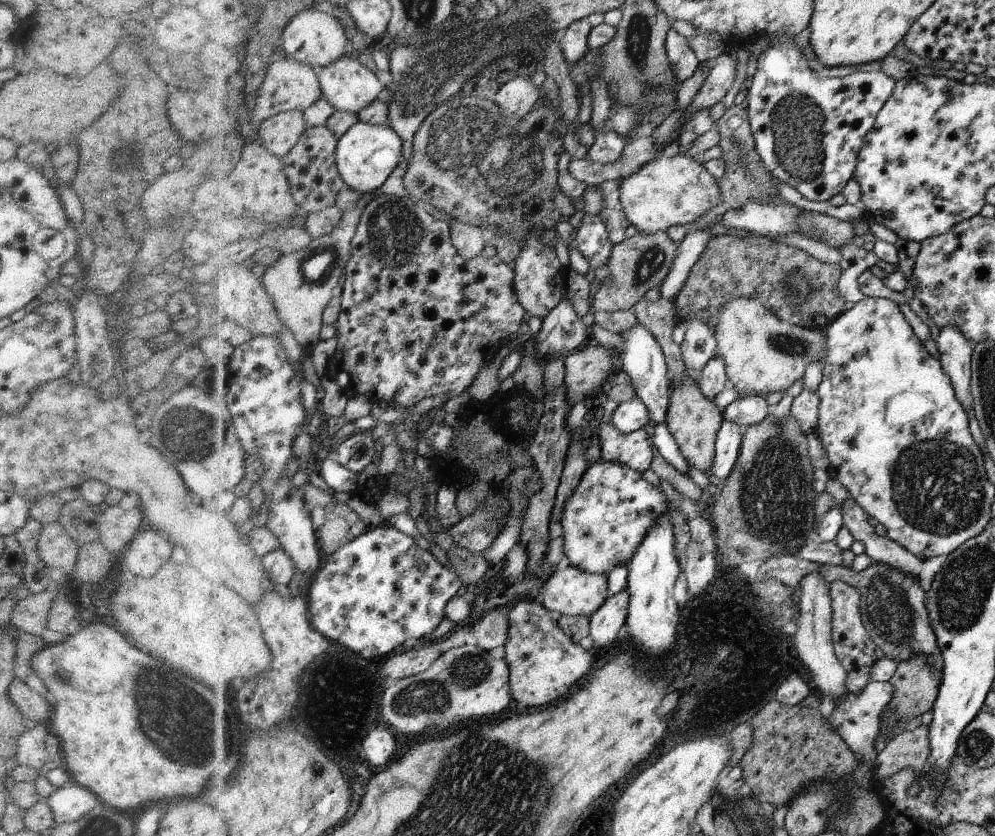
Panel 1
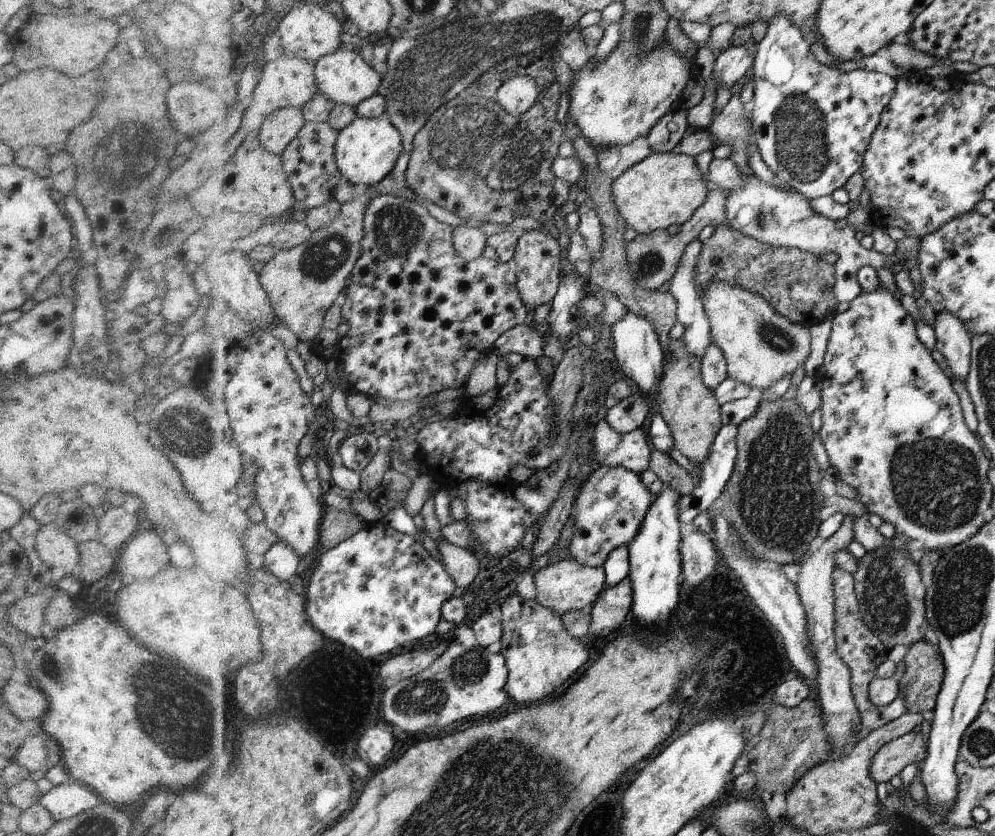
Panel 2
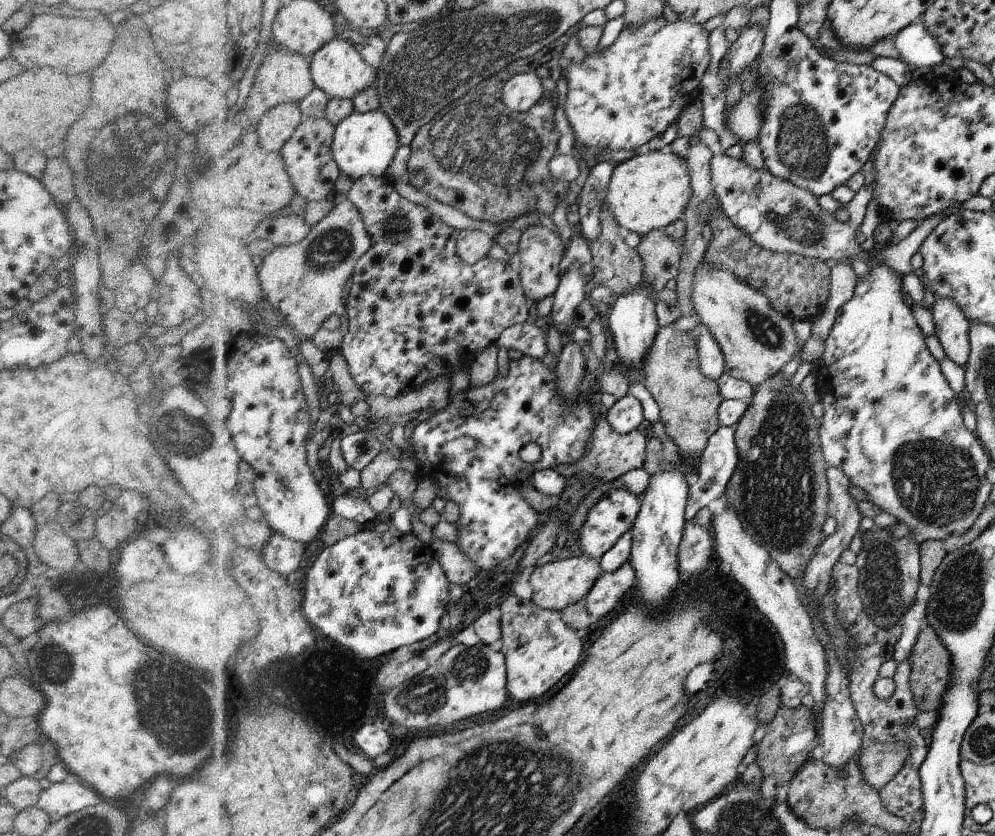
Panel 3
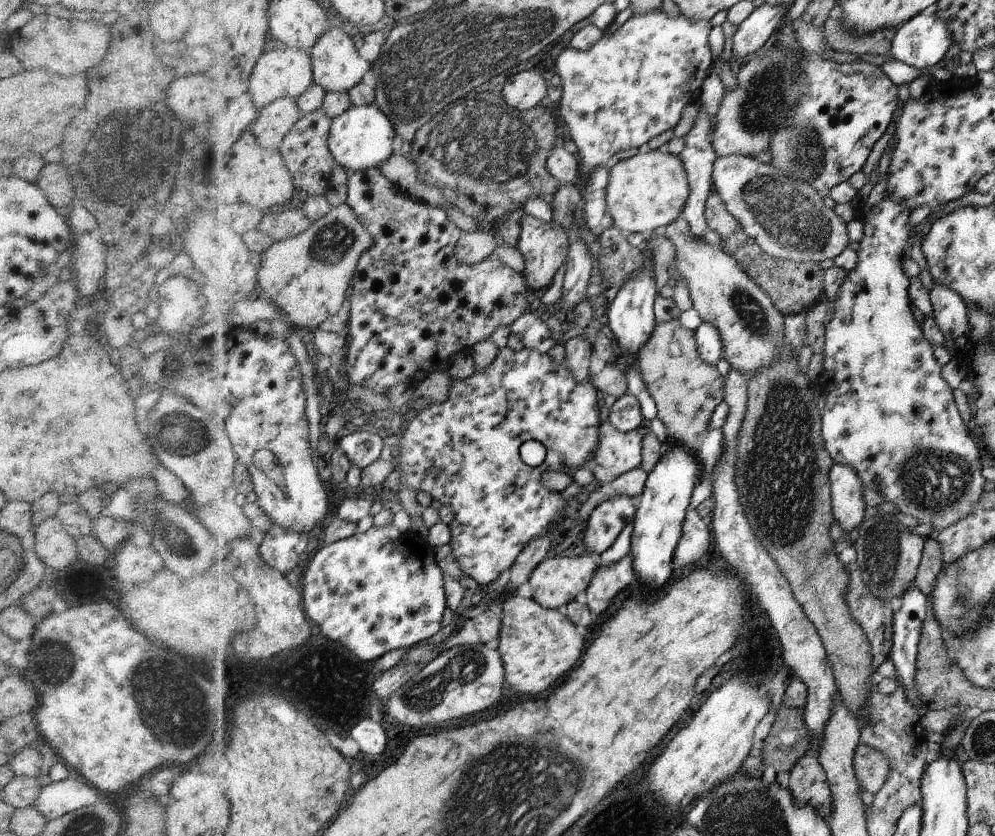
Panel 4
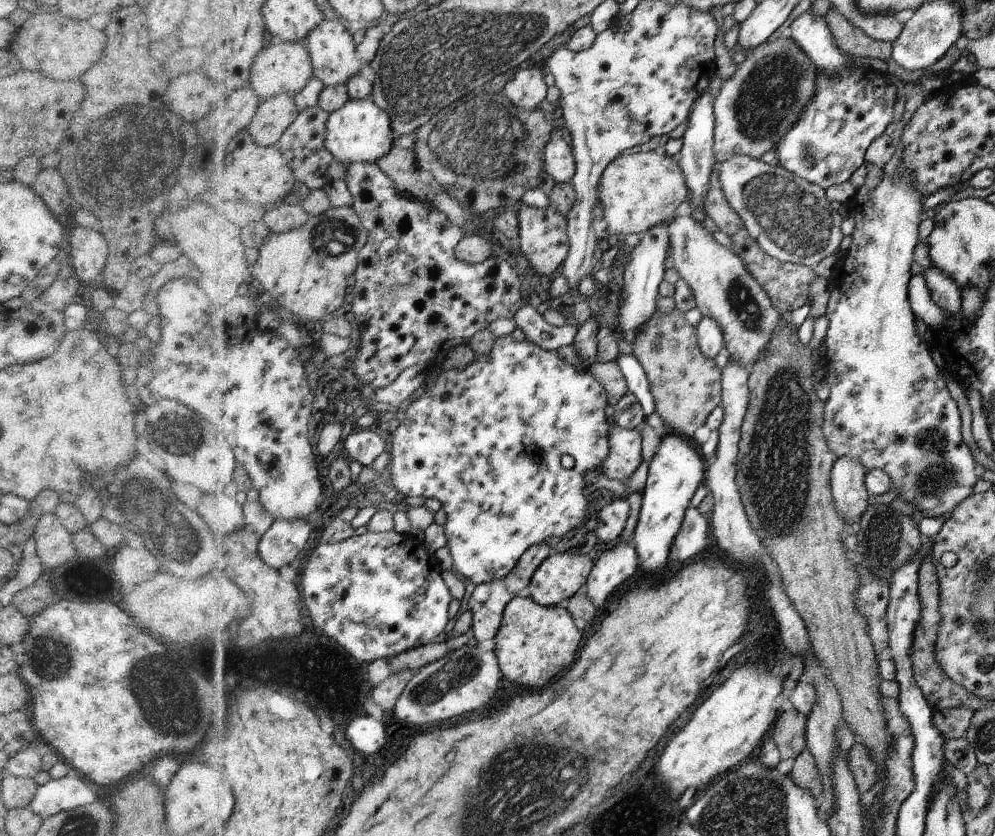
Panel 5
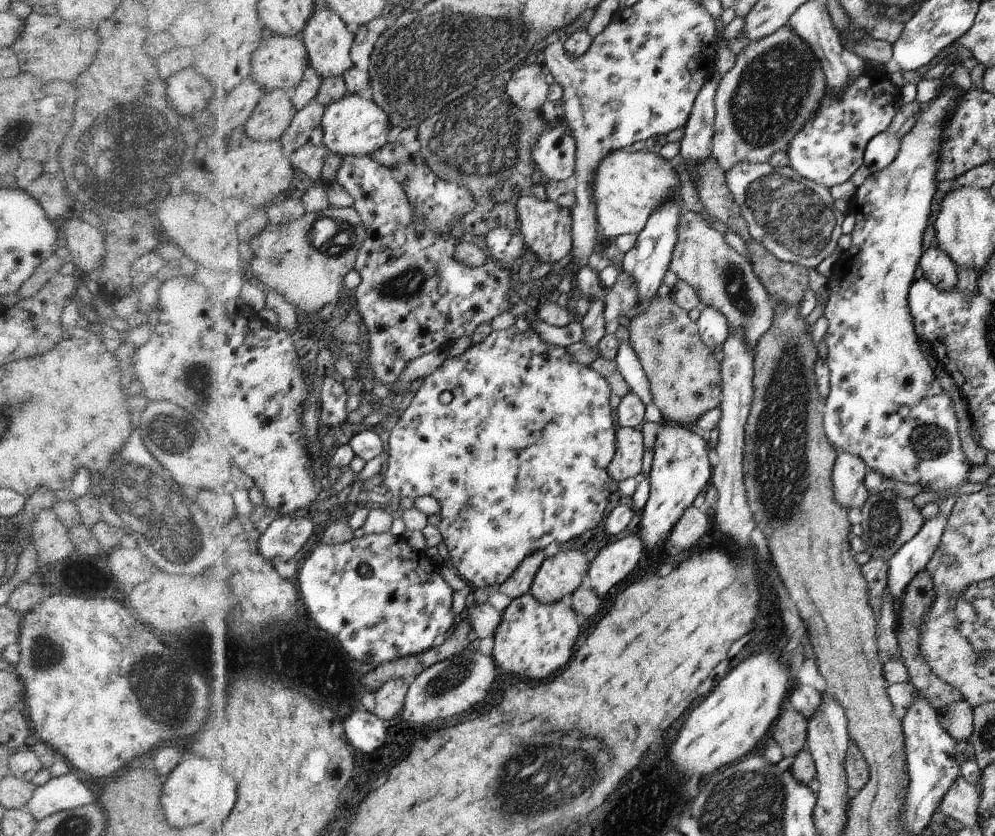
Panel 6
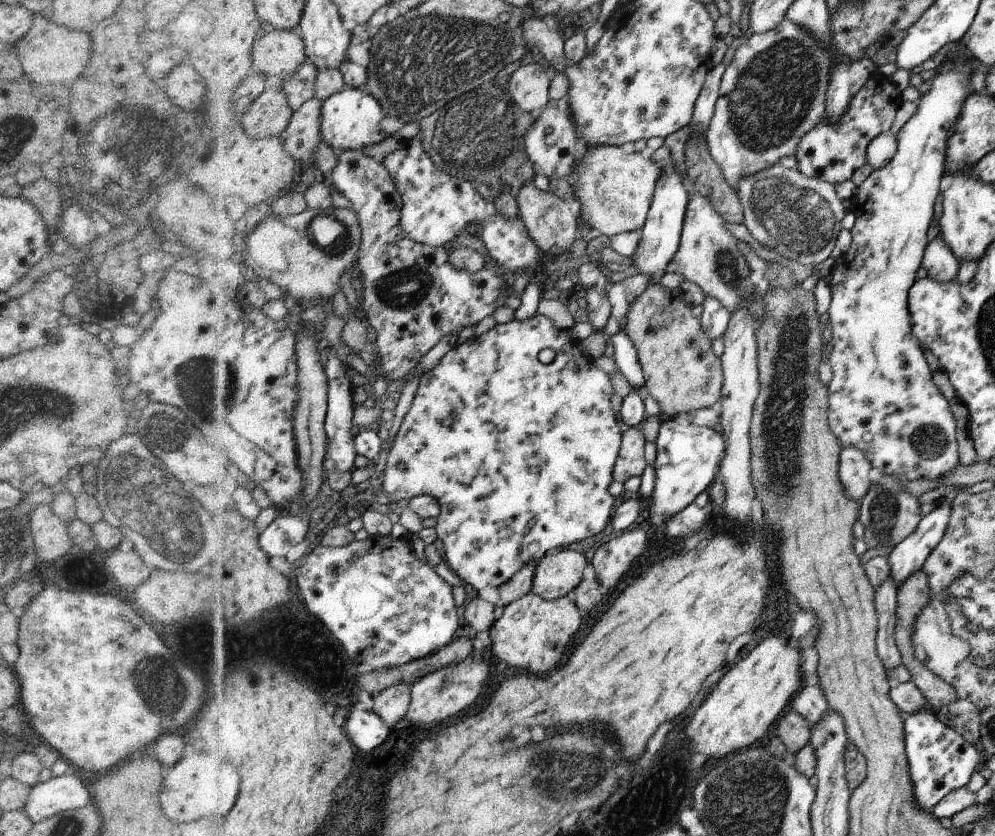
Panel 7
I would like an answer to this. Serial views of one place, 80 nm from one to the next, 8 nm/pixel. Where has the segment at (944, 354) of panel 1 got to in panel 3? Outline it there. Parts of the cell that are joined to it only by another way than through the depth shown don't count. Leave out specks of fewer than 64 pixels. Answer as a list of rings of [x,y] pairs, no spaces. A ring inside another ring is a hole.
[[[953,299],[935,300],[931,312],[936,338],[940,341],[945,356],[965,368],[972,352],[972,343],[969,341],[972,323]]]

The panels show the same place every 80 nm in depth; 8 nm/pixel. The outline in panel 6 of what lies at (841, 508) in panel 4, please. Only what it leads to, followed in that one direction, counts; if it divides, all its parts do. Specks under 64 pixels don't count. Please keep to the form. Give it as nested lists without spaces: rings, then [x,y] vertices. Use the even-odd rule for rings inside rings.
[[[840,453],[837,456],[833,472],[834,494],[842,508],[862,508],[870,493],[864,482],[869,470],[859,456],[850,453]]]

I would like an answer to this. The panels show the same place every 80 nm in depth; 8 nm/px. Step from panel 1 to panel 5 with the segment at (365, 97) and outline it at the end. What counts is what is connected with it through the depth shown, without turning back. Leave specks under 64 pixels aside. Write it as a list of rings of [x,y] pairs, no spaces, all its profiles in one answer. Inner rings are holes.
[[[342,19],[325,20],[312,31],[306,45],[311,52],[315,66],[315,76],[324,81],[327,87],[346,85],[360,75],[366,61],[358,57],[358,45],[354,36],[350,34],[347,23]]]

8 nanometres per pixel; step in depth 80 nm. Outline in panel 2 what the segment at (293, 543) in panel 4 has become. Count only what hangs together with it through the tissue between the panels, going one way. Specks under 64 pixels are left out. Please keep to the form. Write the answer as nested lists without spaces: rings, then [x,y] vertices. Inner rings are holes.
[[[280,540],[274,548],[265,554],[265,567],[272,575],[282,580],[290,580],[300,570],[300,555],[287,542]]]

